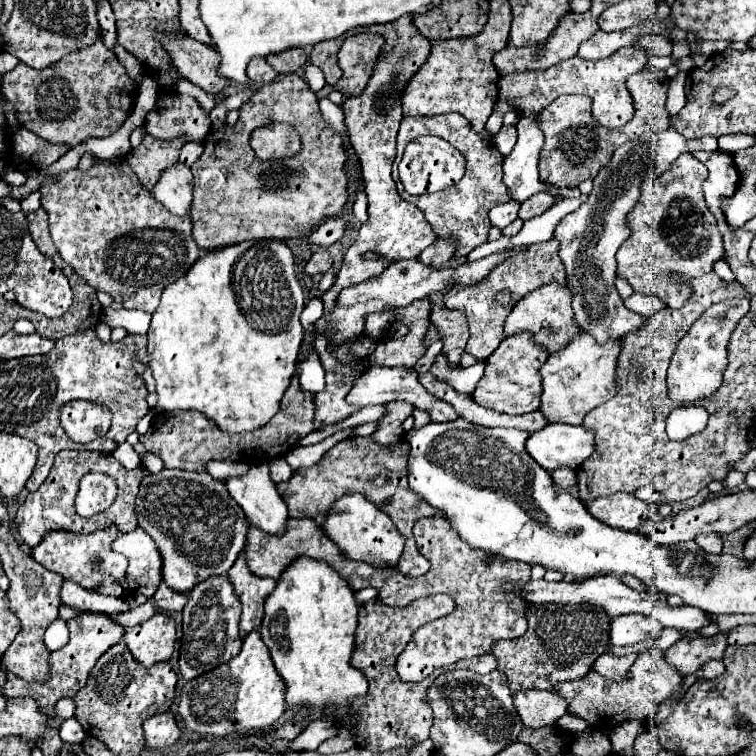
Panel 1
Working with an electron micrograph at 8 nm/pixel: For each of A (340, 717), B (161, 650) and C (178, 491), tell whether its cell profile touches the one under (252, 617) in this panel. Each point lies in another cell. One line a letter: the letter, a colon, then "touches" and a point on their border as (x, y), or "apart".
A: touches (264, 603)
B: apart
C: touches (234, 561)

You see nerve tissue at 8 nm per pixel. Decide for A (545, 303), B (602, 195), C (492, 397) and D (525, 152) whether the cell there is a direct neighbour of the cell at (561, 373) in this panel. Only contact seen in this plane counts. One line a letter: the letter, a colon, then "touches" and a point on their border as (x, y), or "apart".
A: touches (566, 345)
B: touches (596, 341)
C: touches (541, 382)
D: apart

